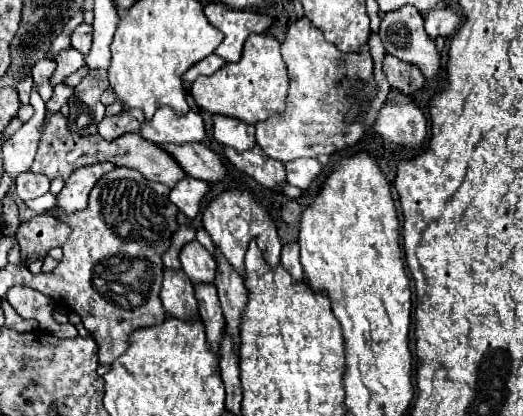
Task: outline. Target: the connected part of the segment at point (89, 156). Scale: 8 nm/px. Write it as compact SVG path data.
M60 112L52 114L50 118L44 120L38 152L36 152L36 158L34 158L34 164L30 170L46 174L50 180L52 178L66 180L78 166L90 166L90 164L98 164L98 162L114 162L116 166L134 168L148 180L166 184L168 188L186 176L184 170L174 162L174 158L170 154L166 154L160 146L154 146L152 142L146 142L138 132L122 134L120 138L114 138L114 140L104 140L100 134L80 136L68 128L68 118L64 118Z

